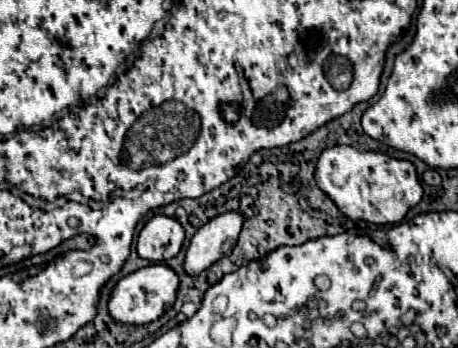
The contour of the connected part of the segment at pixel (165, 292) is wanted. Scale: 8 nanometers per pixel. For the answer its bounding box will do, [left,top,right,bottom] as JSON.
[110,264,180,324]

